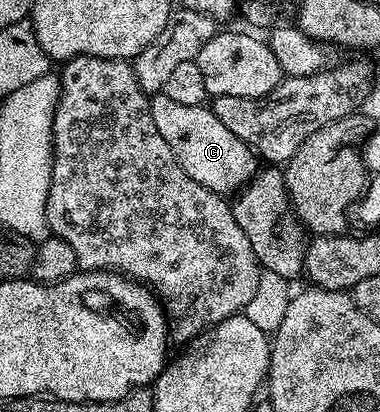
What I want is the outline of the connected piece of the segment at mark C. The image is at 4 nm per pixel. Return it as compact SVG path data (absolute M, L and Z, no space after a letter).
M162 94L152 95L150 102L157 131L161 133L161 138L165 138L165 142L169 142L169 150L173 150L177 162L181 162L185 174L189 174L193 182L201 182L201 186L220 194L235 194L255 175L255 153L248 144L241 142L241 138L237 138L237 134L232 134L223 125L221 118L217 118L210 107L203 104L184 106Z

